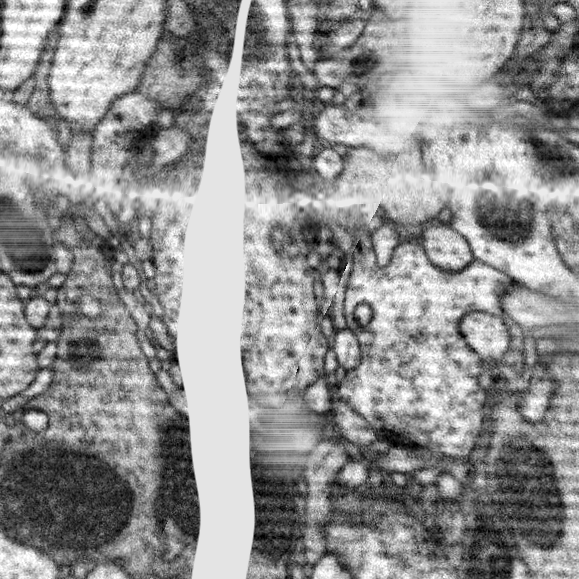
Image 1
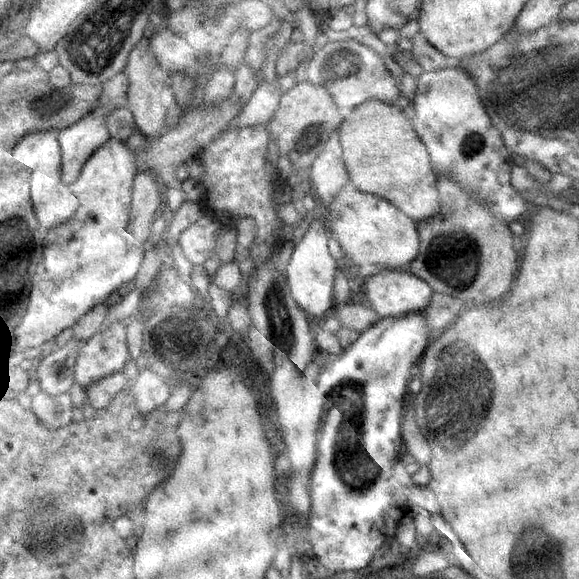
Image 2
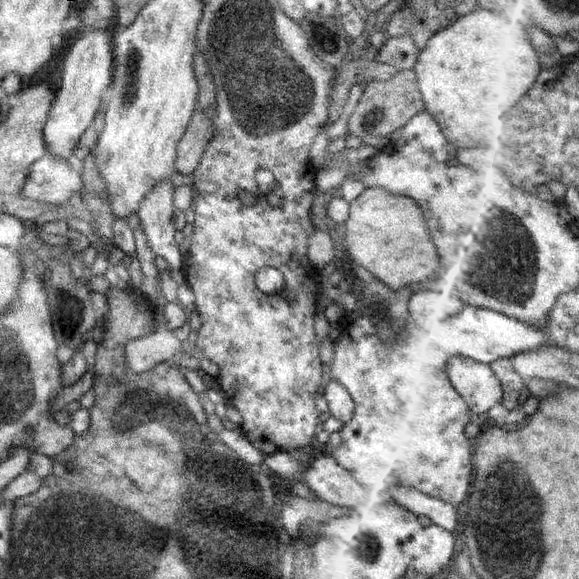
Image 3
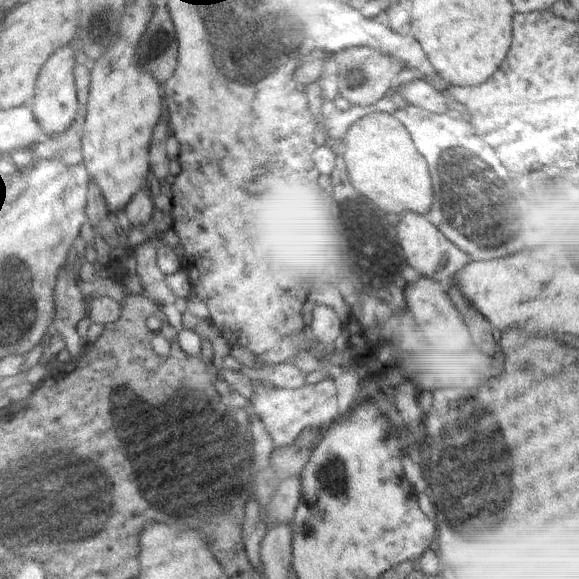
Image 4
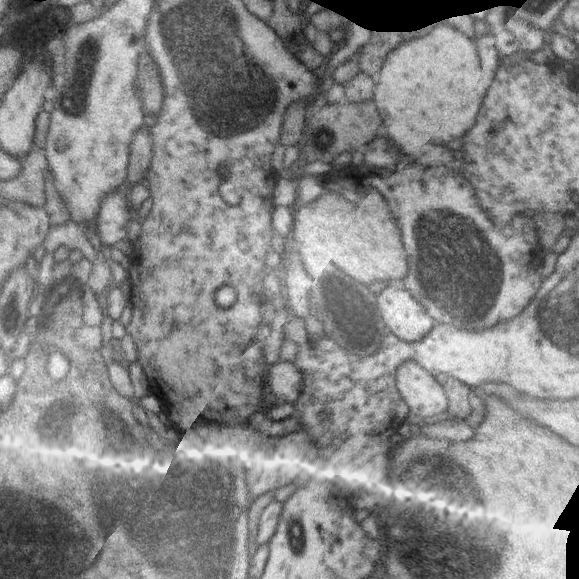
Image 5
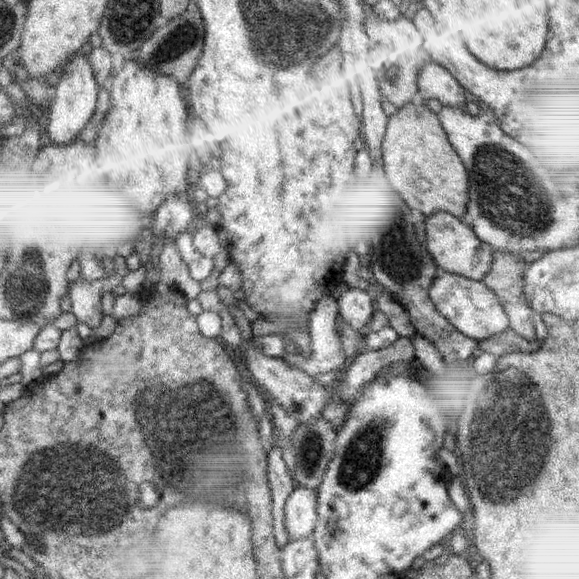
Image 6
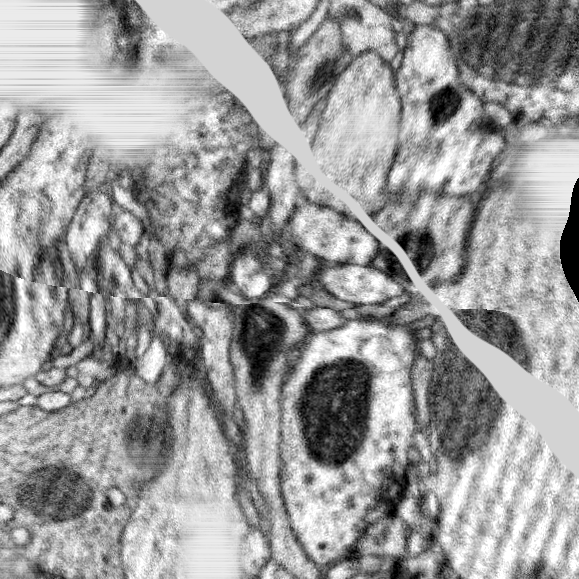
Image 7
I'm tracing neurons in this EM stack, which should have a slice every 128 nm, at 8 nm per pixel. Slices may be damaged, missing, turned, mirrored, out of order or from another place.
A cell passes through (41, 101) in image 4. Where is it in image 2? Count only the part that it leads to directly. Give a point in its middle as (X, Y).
(58, 193)

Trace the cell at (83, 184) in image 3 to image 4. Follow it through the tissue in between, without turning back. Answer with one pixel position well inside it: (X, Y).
(18, 128)

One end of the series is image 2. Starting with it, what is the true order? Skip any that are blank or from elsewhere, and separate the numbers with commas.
2, 7, 6, 4, 5, 3, 1

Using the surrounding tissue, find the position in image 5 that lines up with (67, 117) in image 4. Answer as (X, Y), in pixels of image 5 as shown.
(33, 160)

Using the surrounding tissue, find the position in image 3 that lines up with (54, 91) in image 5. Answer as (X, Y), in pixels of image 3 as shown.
(104, 106)

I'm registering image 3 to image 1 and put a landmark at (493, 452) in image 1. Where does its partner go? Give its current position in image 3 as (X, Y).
(480, 499)

